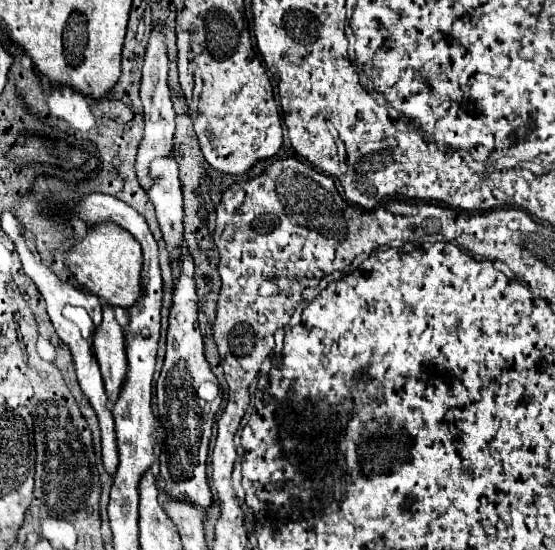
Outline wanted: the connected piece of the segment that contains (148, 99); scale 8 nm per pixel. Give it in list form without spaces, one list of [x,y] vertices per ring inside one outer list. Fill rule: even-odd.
[[[152,30],[148,48],[146,48],[146,58],[144,58],[144,68],[142,68],[142,84],[140,84],[140,98],[144,104],[144,138],[138,148],[136,156],[136,176],[140,186],[146,190],[152,186],[150,178],[150,162],[154,158],[166,158],[172,156],[172,136],[174,136],[174,108],[170,100],[170,90],[168,90],[168,56],[166,56],[166,46],[164,46],[164,36],[158,30]]]

